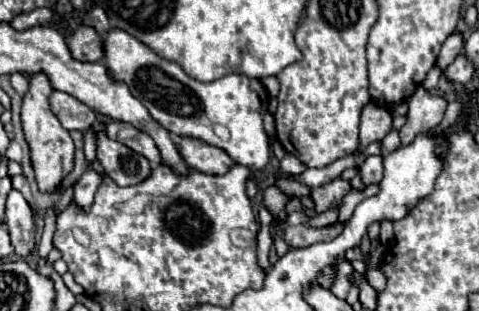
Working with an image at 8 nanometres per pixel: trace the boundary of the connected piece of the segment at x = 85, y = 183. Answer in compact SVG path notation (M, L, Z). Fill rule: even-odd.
M88 169L74 185L74 203L88 211L94 203L94 193L102 181L102 175L98 175L94 169Z

